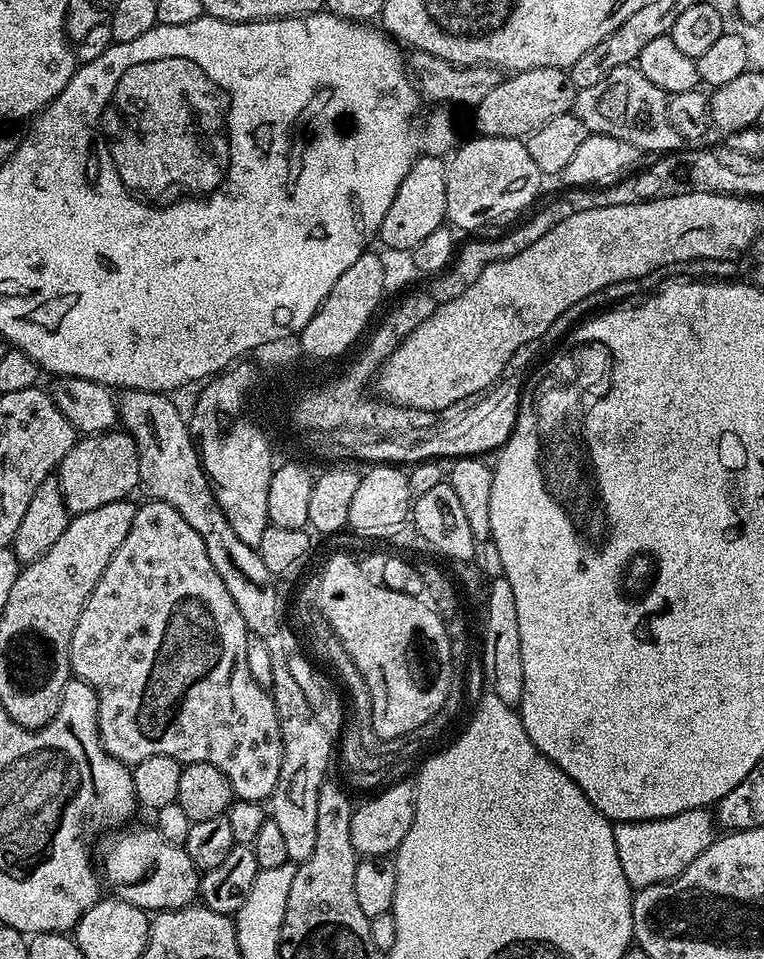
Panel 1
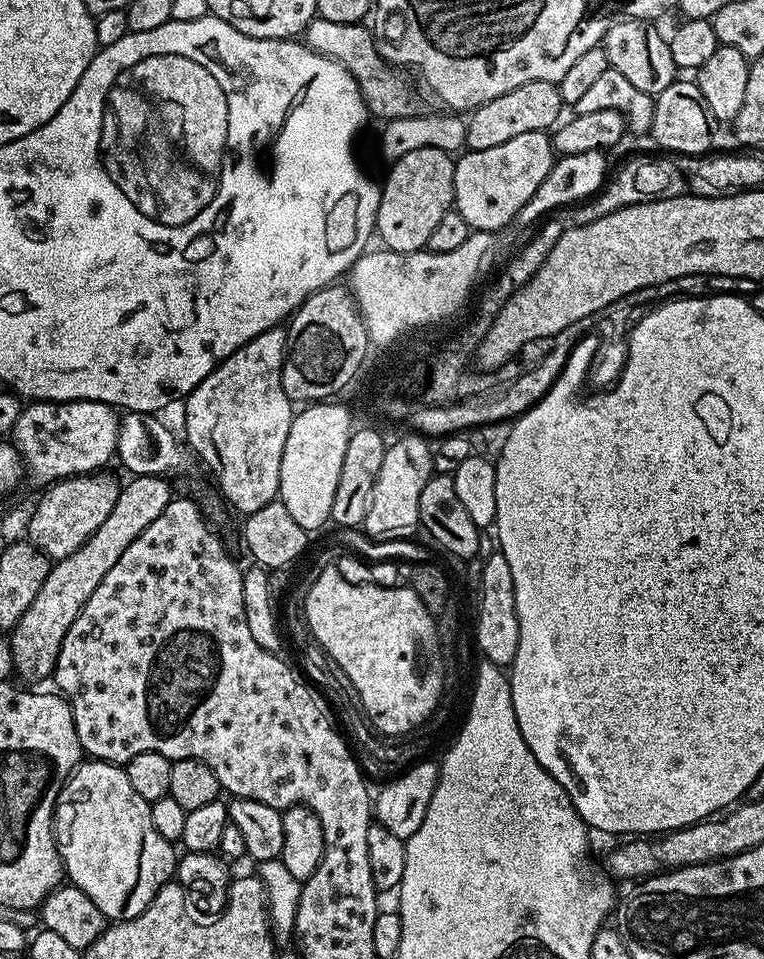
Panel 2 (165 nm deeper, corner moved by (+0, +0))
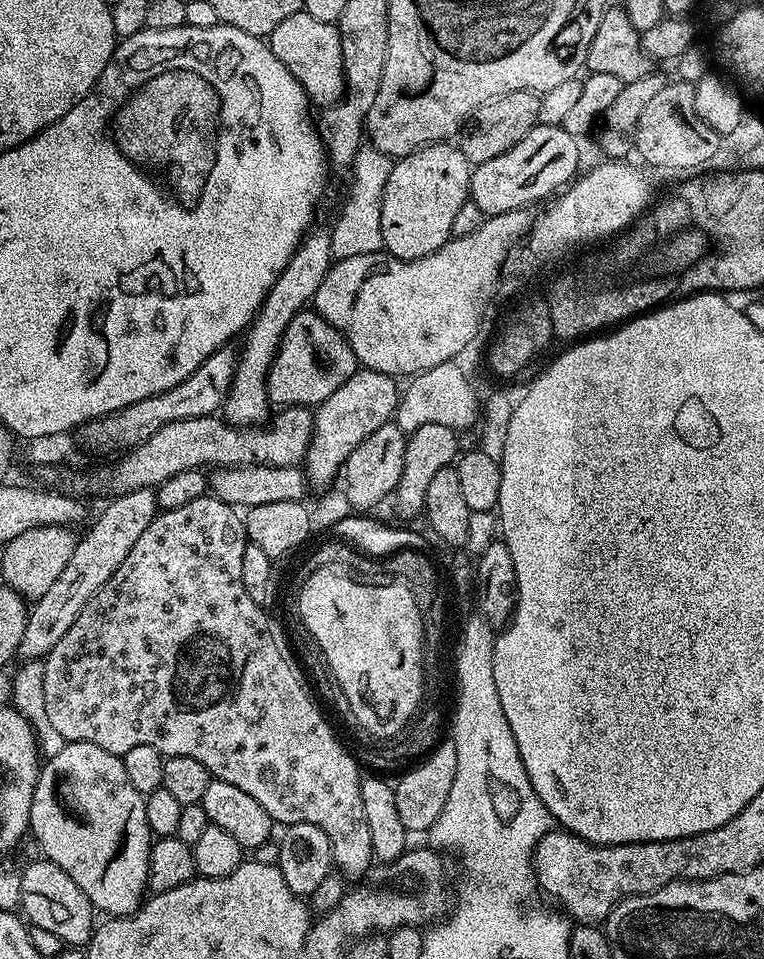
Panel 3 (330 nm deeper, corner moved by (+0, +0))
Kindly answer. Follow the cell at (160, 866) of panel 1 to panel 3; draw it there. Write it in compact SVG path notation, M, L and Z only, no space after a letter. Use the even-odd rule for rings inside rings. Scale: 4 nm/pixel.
M74 742L73 744L65 743L64 747L58 750L58 754L48 756L43 761L40 777L34 786L34 798L30 806L30 822L28 823L31 835L36 835L36 840L40 843L43 855L50 862L54 862L62 870L66 870L66 874L70 874L70 878L74 878L74 882L78 886L78 890L82 890L82 894L86 894L86 898L92 903L93 909L97 913L105 912L103 915L108 918L119 918L121 916L131 916L137 908L140 907L146 896L148 888L148 867L150 866L150 850L152 849L152 841L154 839L150 826L146 822L146 806L144 805L144 796L138 790L134 790L134 785L130 783L130 778L126 778L126 766L121 757L110 754L106 750L102 750L102 746L94 746L94 742Z

